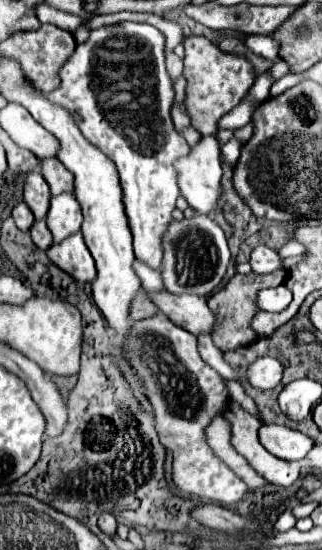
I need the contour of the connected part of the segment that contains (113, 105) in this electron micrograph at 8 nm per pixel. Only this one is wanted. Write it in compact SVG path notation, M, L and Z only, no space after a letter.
M121 22L115 26L97 28L91 32L91 38L85 44L79 44L75 48L73 56L65 62L59 76L61 86L47 94L49 100L67 108L73 114L83 136L91 144L99 146L115 162L123 188L125 214L129 218L129 226L133 232L135 256L149 268L161 272L161 240L171 224L171 214L175 210L175 200L179 196L175 160L189 154L185 138L175 132L169 116L175 90L165 68L165 36L161 36L161 32L155 26L137 22Z

